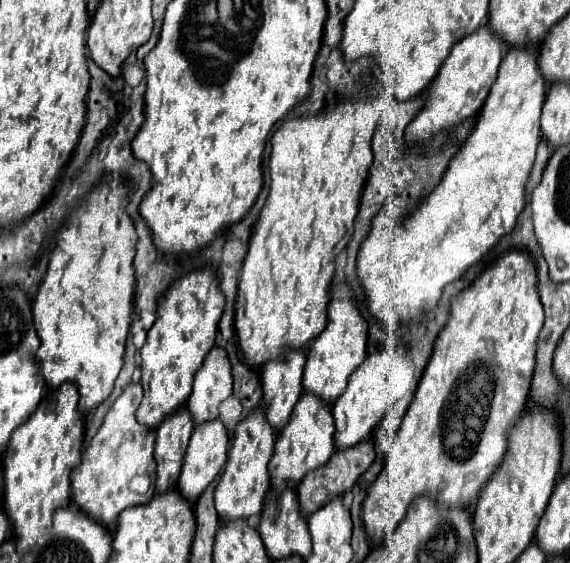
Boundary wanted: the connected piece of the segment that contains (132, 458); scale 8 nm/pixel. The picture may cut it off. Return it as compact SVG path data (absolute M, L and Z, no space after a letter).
M128 384L118 400L108 410L102 426L94 434L92 442L82 454L80 464L72 472L72 498L88 516L104 524L108 530L116 528L118 516L124 508L146 504L154 496L154 486L146 494L136 494L130 490L130 482L136 474L154 474L154 430L138 424L134 412L142 400L142 386Z

